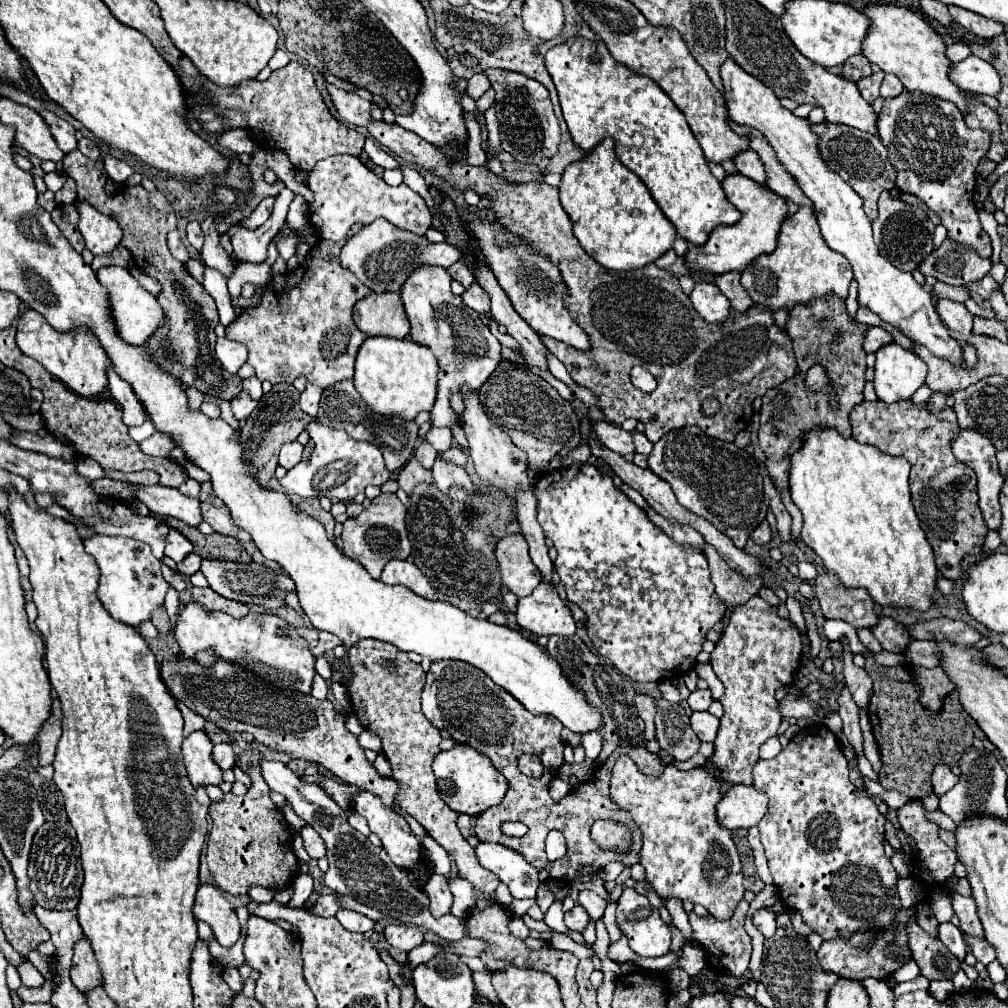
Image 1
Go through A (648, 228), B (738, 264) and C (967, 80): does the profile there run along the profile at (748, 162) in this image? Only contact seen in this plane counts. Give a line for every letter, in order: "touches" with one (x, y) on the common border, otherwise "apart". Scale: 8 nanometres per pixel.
A: apart
B: touches (751, 179)
C: apart

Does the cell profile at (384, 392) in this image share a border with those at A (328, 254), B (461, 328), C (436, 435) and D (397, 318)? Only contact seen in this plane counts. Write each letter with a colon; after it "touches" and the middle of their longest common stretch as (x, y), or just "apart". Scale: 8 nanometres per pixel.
A: touches (355, 358)
B: touches (437, 366)
C: apart
D: touches (387, 337)

